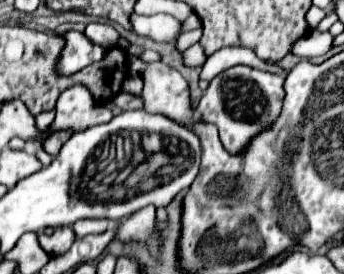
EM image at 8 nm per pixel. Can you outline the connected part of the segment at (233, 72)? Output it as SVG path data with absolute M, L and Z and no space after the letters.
M233 66L209 82L209 88L197 106L197 112L203 122L213 122L219 128L223 148L229 154L239 156L257 134L269 130L279 118L285 94L283 84L285 76L281 74L269 74L249 66Z

